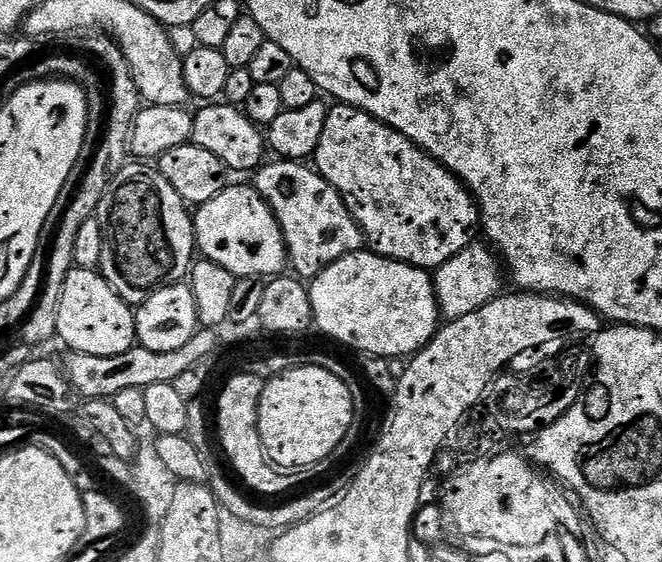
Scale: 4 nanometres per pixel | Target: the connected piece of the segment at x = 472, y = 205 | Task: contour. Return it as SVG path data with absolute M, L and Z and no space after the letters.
M336 102L329 107L314 167L347 200L348 209L364 231L367 247L386 259L401 260L425 270L441 268L454 254L473 243L472 235L481 227L476 199L453 172L423 152L413 140L398 134L398 130L349 104Z

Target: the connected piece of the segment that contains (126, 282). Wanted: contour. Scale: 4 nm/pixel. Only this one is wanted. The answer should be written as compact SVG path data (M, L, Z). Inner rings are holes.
M148 162L125 164L102 198L98 219L102 226L102 258L98 271L127 304L145 304L158 290L181 283L189 275L198 252L194 216L178 190L166 182L159 167Z

